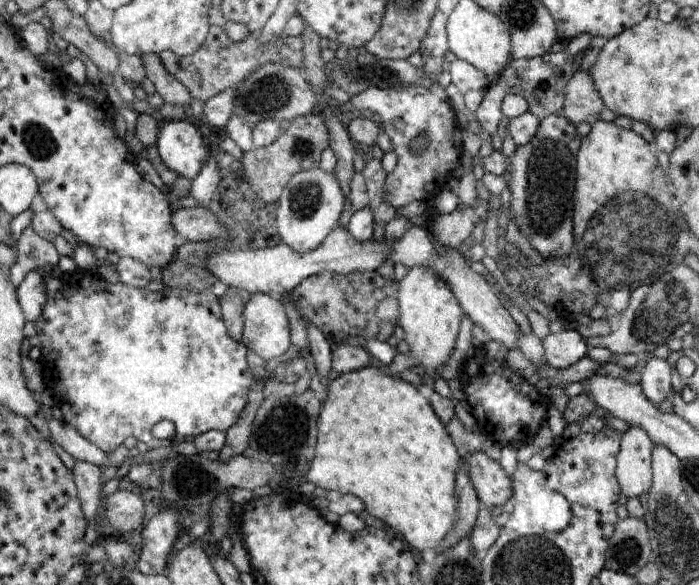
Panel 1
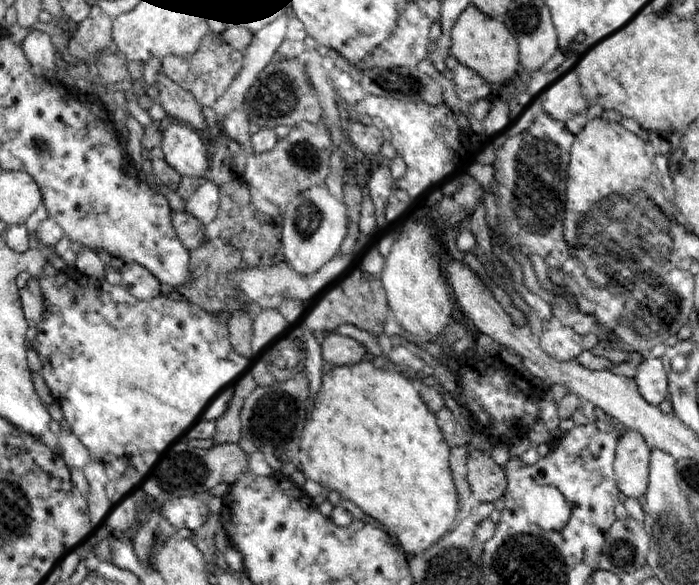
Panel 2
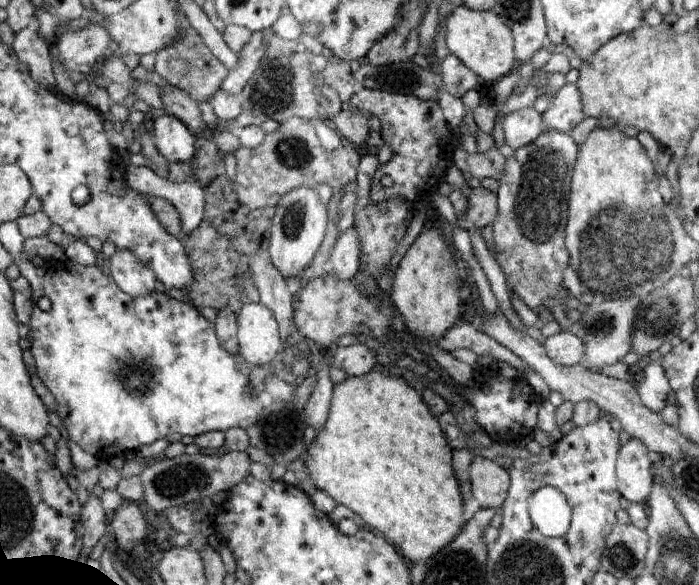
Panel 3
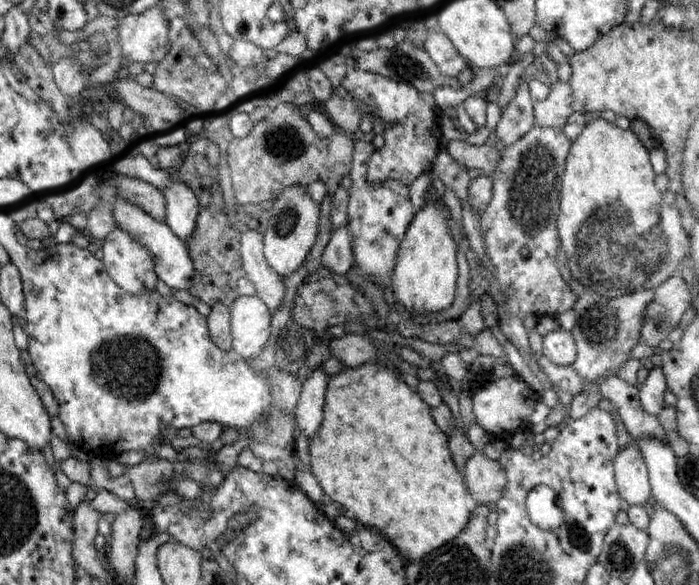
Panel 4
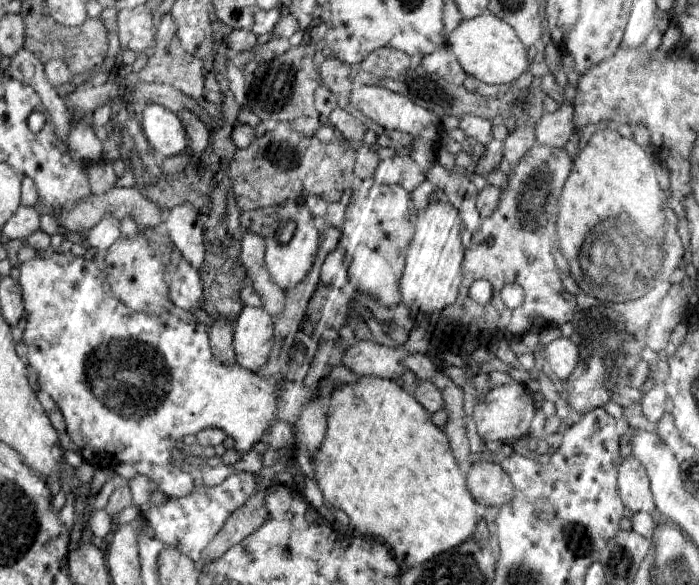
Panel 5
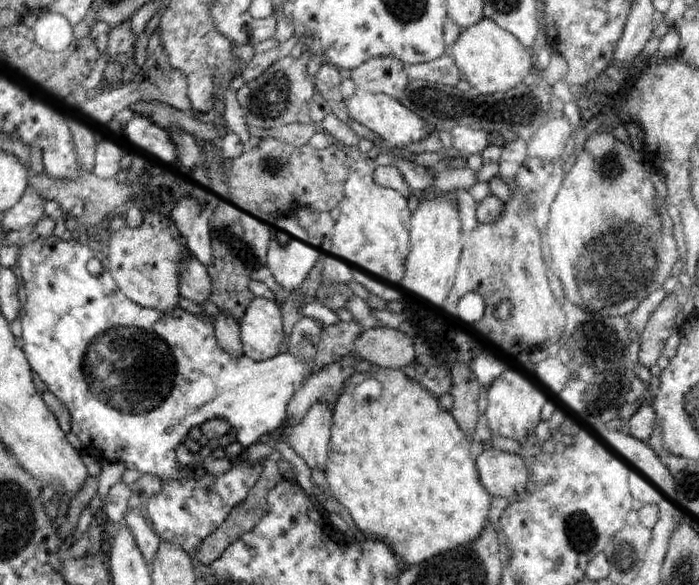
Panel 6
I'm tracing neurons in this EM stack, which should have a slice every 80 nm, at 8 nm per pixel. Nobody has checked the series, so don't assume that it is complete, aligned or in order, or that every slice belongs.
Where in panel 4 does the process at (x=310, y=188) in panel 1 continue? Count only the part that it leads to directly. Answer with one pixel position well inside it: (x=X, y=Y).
(x=291, y=233)

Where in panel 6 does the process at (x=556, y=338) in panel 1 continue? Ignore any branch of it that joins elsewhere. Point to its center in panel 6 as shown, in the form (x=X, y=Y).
(x=552, y=376)

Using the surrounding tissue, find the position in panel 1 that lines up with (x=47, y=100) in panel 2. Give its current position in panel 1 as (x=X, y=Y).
(x=42, y=95)

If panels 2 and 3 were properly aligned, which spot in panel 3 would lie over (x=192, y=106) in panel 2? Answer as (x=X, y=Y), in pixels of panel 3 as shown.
(x=187, y=101)

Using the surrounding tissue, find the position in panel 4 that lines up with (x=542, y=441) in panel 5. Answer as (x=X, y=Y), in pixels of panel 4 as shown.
(x=540, y=437)

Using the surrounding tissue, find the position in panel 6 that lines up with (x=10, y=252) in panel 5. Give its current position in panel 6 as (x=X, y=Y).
(x=16, y=243)

